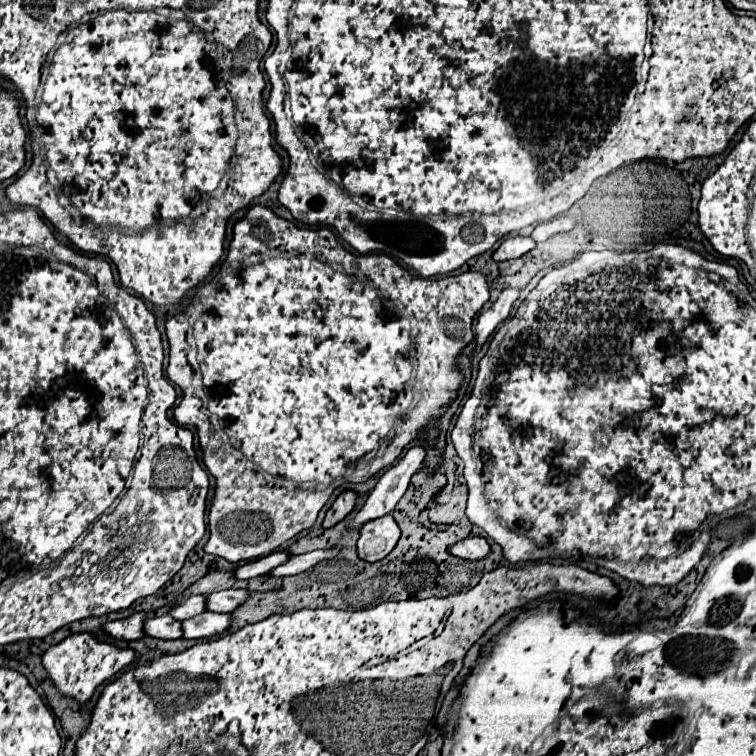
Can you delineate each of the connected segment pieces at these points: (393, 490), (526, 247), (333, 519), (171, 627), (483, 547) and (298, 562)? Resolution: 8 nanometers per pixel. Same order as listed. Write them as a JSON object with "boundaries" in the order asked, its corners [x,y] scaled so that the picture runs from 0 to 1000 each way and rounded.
{"boundaries":[[[[556,589],[542,591],[540,599],[503,631],[500,642],[487,655],[481,671],[463,687],[460,700],[476,700],[484,689],[519,679],[524,665],[540,647],[542,631],[558,618],[561,602],[563,602],[561,591]]],[[[675,313],[669,316],[659,332],[651,337],[653,345],[669,345],[669,343],[685,343],[690,337],[696,337],[701,329],[706,329],[709,321],[704,313]]],[[[455,649],[455,652],[450,652],[450,657],[442,663],[442,668],[437,671],[437,676],[431,679],[426,697],[434,700],[434,697],[442,697],[444,692],[450,692],[452,687],[458,687],[458,684],[463,681],[463,676],[468,673],[471,660],[474,660],[474,655],[466,652],[466,649]]],[[[225,813],[193,816],[190,840],[204,845],[235,845],[241,843],[241,824],[230,821]]],[[[616,710],[601,721],[593,724],[593,729],[601,734],[601,737],[608,737],[608,739],[622,739],[622,742],[630,742],[630,739],[638,739],[646,734],[648,724],[643,718],[640,710]]],[[[423,726],[423,729],[410,729],[410,731],[402,731],[402,734],[389,734],[389,737],[384,737],[378,745],[362,750],[354,761],[360,761],[360,763],[394,761],[394,758],[415,750],[421,742],[442,737],[444,731],[447,731],[447,726]]]]}

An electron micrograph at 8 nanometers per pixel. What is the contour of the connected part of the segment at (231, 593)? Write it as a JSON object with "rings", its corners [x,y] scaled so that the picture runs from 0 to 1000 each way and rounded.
{"rings":[[[302,779],[302,782],[288,782],[288,784],[275,784],[272,787],[272,808],[286,808],[286,811],[307,811],[317,795],[323,795],[328,782],[323,779]]]}

